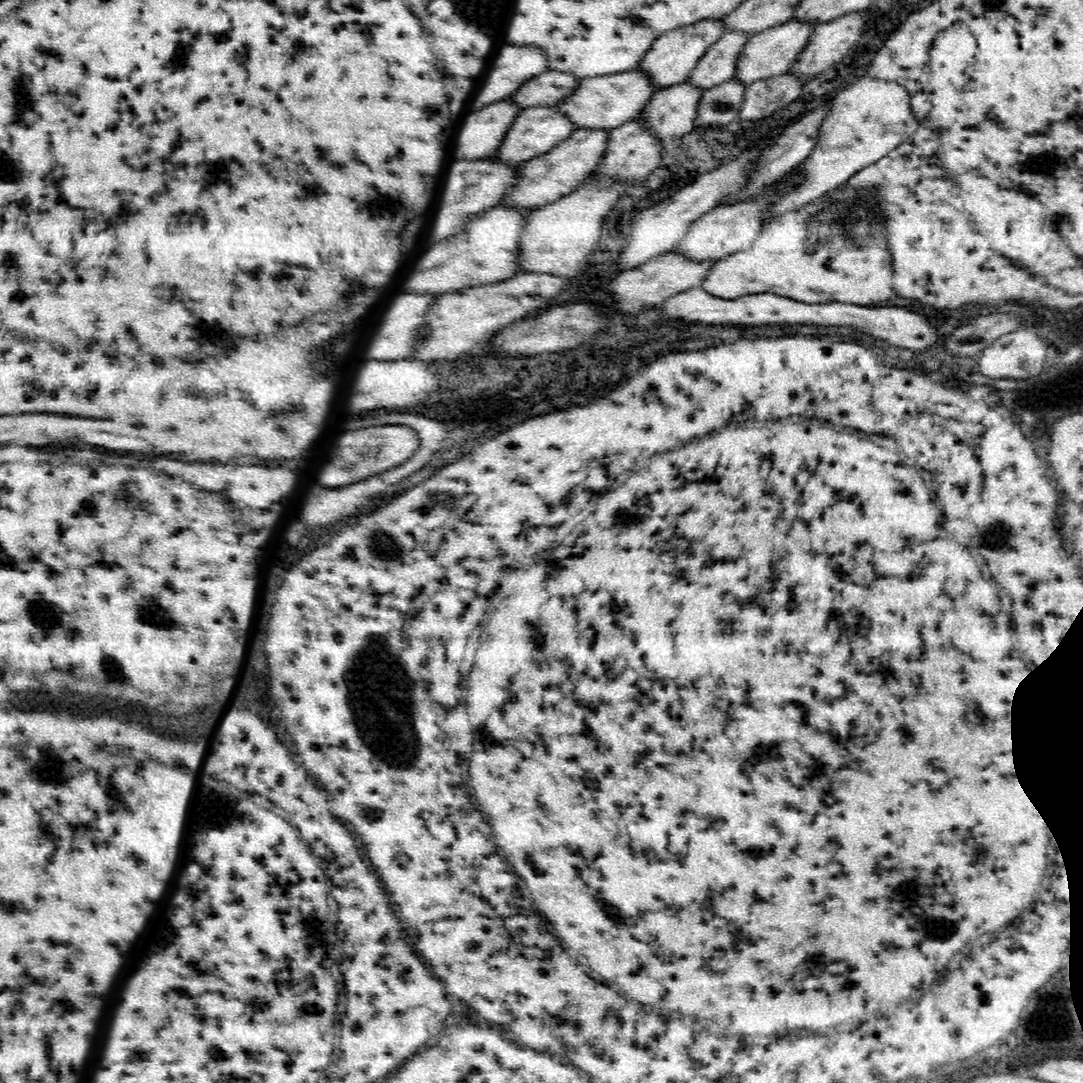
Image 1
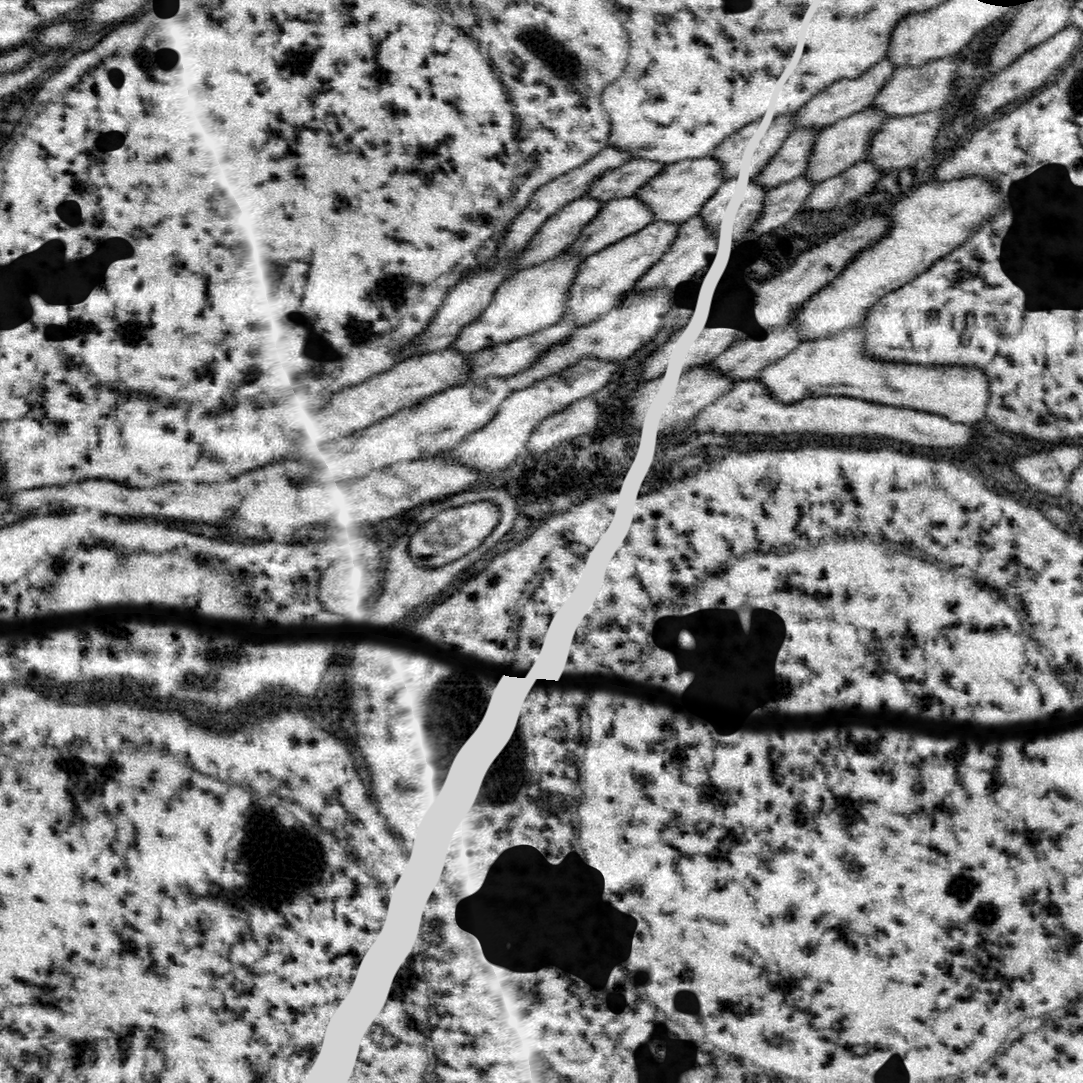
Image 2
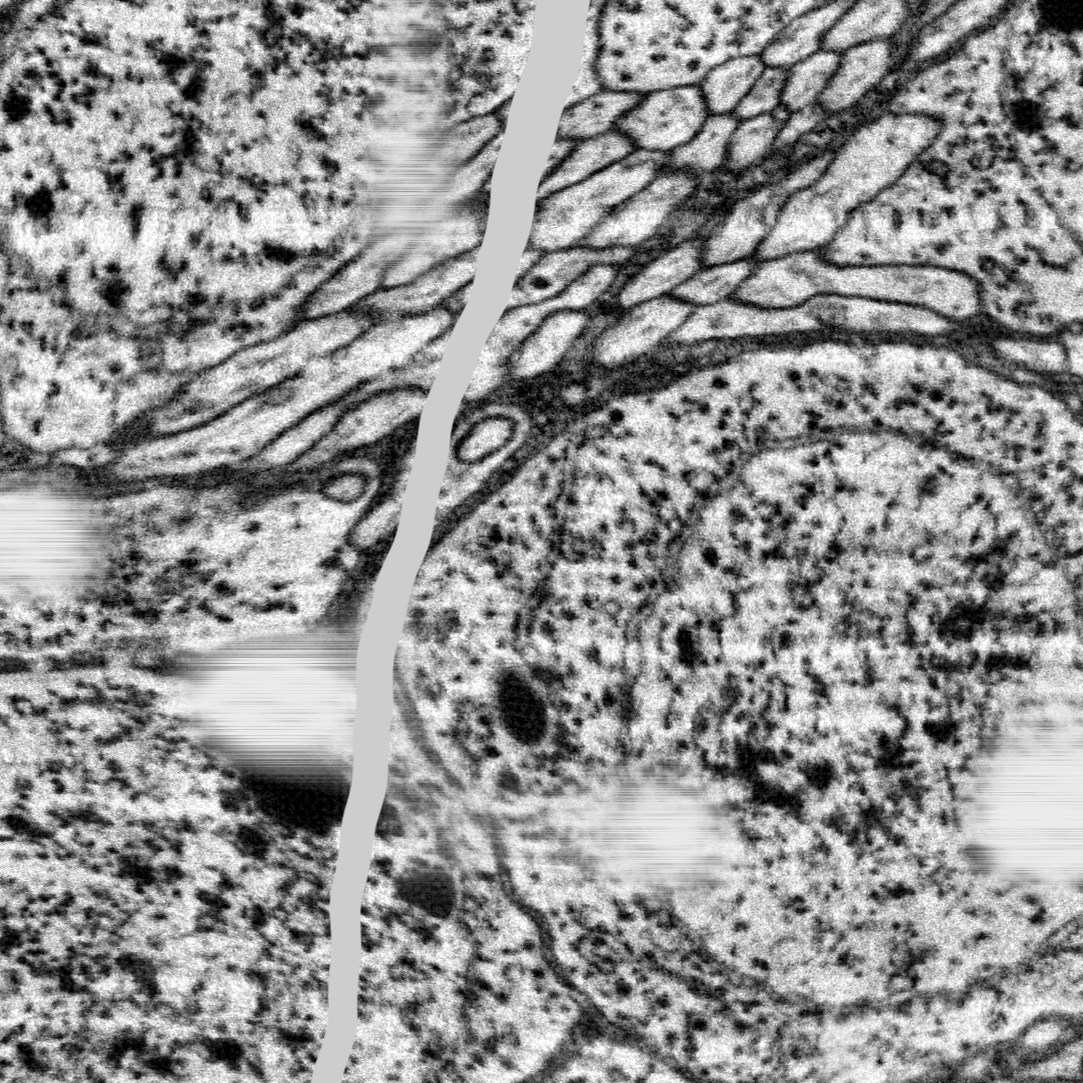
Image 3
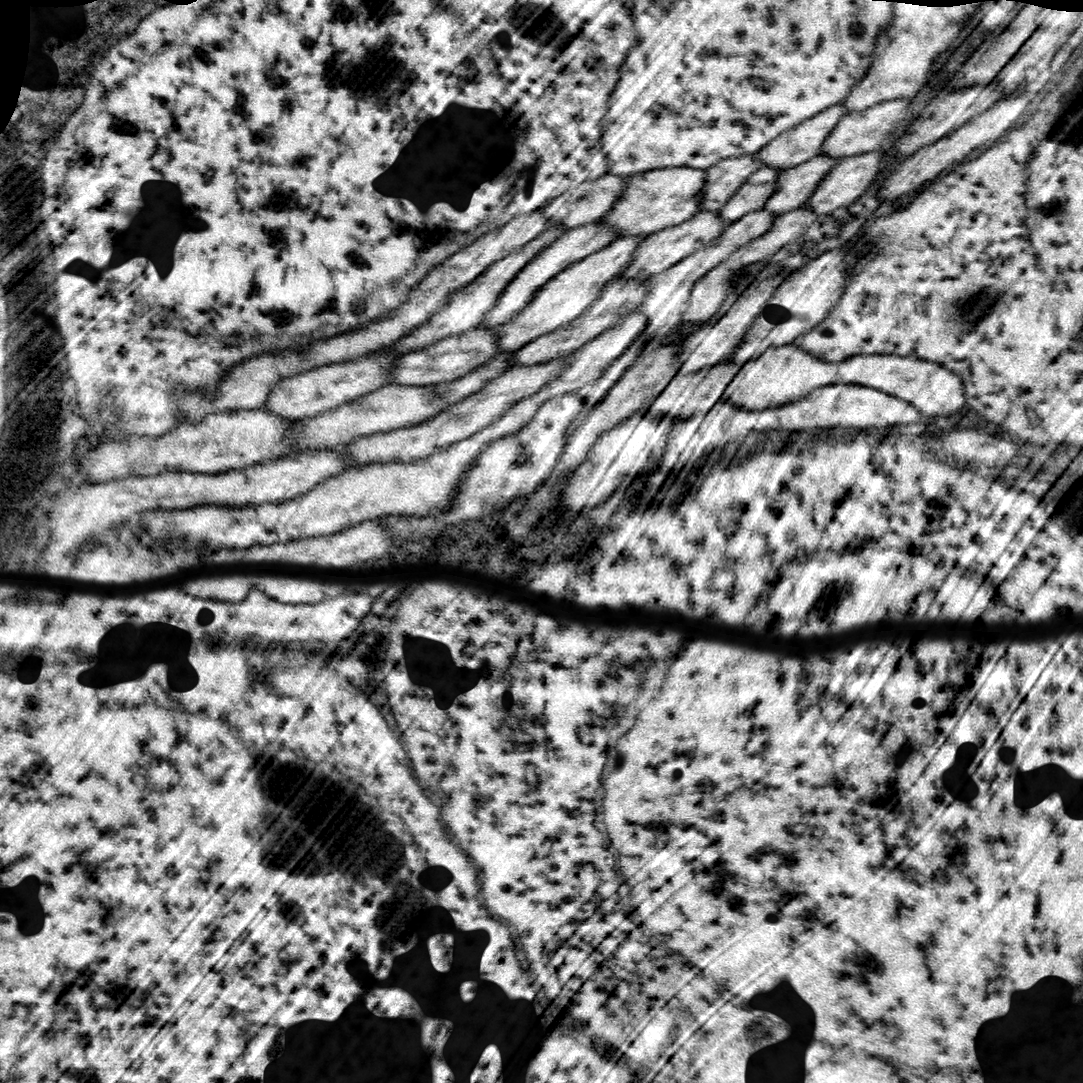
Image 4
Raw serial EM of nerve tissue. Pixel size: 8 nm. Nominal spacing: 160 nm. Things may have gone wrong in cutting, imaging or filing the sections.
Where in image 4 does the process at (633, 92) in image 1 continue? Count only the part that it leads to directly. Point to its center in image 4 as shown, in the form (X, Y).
(656, 200)

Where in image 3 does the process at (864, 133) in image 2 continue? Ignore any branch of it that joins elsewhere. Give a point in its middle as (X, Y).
(805, 81)

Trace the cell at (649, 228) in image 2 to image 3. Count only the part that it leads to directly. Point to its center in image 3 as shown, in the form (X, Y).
(570, 215)

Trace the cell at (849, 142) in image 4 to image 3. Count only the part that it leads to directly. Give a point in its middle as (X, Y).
(873, 16)

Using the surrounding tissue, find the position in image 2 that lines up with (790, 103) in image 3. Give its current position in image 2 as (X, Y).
(791, 193)

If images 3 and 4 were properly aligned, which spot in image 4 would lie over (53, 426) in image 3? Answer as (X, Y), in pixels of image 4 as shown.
(113, 425)

